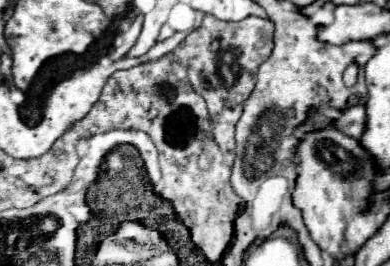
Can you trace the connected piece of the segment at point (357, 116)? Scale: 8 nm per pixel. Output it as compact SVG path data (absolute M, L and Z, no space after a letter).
M351 105L351 107L343 109L341 115L335 121L331 121L331 125L353 139L359 139L359 133L363 133L365 117L367 117L367 113L365 113L363 105Z

